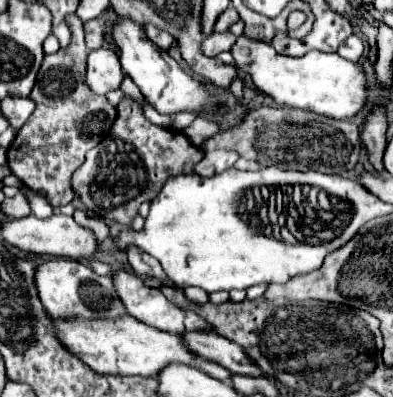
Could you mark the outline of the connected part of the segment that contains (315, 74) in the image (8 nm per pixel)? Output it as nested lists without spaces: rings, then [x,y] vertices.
[[[244,33],[230,49],[234,65],[252,77],[254,87],[280,107],[312,111],[332,119],[348,119],[364,105],[364,71],[358,63],[342,59],[338,53],[308,51],[302,57],[280,55],[266,41],[250,41]]]

